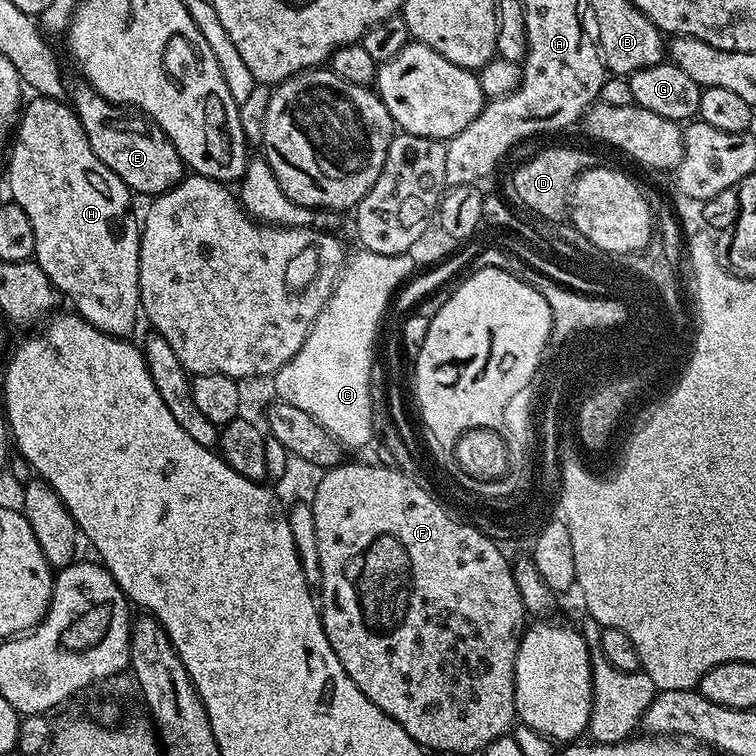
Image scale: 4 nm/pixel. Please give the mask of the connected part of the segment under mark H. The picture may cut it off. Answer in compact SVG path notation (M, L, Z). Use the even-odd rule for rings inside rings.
M36 96L25 103L15 129L16 141L12 144L12 157L8 160L8 188L12 191L11 203L26 210L30 226L34 226L34 250L37 266L50 278L57 292L73 304L75 315L90 326L111 336L128 338L135 330L135 319L142 313L138 262L140 261L140 224L128 212L133 193L90 150L90 142L82 130L76 113L63 99L51 100Z

